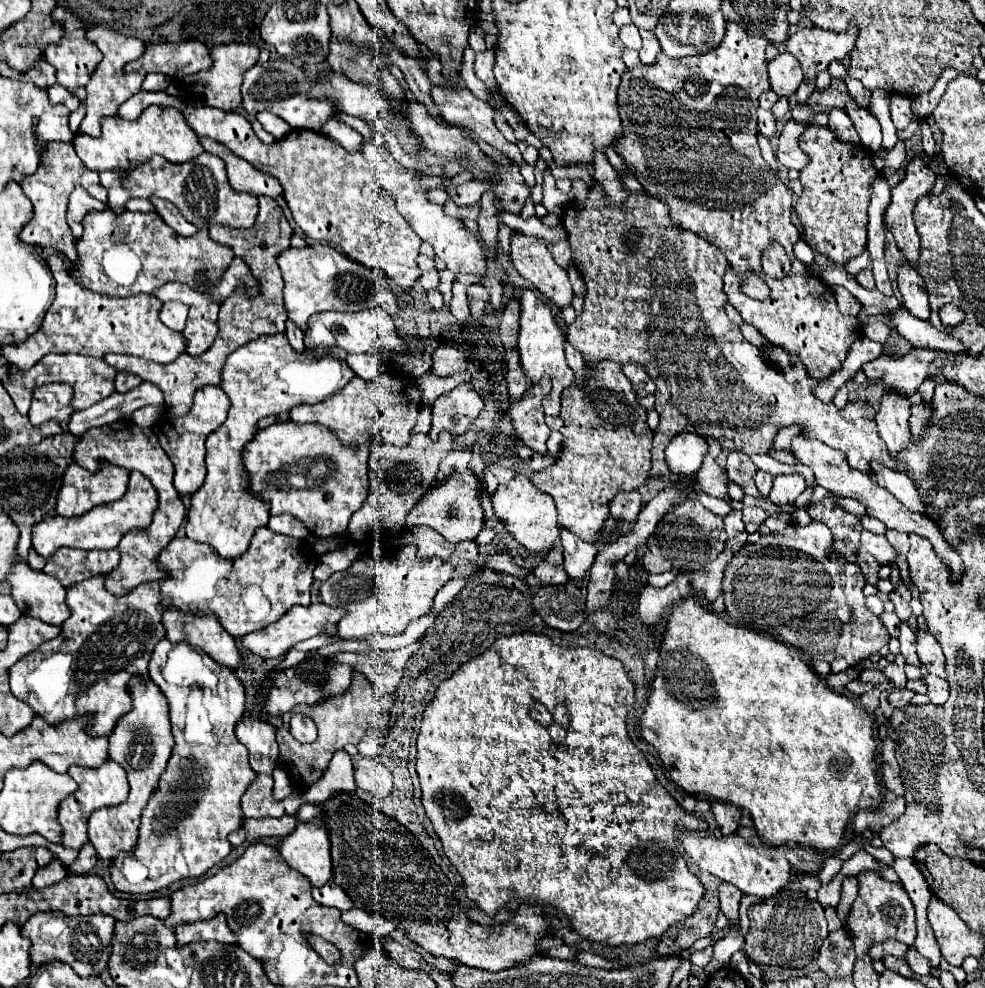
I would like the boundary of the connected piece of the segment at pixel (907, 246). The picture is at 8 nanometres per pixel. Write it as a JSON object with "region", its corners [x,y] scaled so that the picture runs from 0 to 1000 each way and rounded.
{"region":[[[928,159],[922,167],[920,167],[920,179],[906,191],[906,203],[902,207],[902,214],[899,214],[899,230],[906,234],[908,242],[910,242],[910,248],[916,256],[920,266],[930,272],[932,270],[932,260],[934,260],[934,240],[930,236],[930,230],[928,230],[928,222],[926,222],[926,214],[932,205],[934,199],[942,197],[948,189],[948,183],[950,183],[950,177],[948,173],[940,167],[940,163],[936,163],[934,159]]]}

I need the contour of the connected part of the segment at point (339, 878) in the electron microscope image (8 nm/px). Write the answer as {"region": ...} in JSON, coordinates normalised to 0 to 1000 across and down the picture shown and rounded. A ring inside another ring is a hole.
{"region":[[[400,782],[400,803],[388,811],[388,819],[368,813],[359,805],[343,803],[335,811],[327,813],[333,843],[337,851],[337,871],[339,871],[339,892],[355,906],[359,918],[374,924],[386,926],[398,932],[404,940],[412,944],[416,952],[430,959],[439,967],[449,967],[457,973],[465,973],[475,979],[493,981],[493,983],[512,983],[522,977],[538,973],[542,967],[548,967],[546,952],[554,946],[560,946],[560,936],[554,932],[550,918],[546,916],[528,916],[526,924],[510,936],[487,936],[479,932],[473,922],[465,918],[471,908],[471,892],[463,890],[463,878],[451,867],[449,853],[443,847],[437,829],[430,823],[426,813],[426,793],[422,782]],[[432,902],[441,902],[441,908],[432,908]]]}

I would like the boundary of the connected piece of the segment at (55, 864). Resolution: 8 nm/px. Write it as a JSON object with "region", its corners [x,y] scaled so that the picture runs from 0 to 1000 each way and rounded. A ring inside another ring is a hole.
{"region":[[[55,867],[47,878],[39,880],[39,884],[37,884],[35,890],[32,890],[32,898],[35,898],[35,900],[45,900],[45,898],[49,898],[49,896],[55,896],[55,894],[63,892],[65,888],[67,888],[65,876]]]}

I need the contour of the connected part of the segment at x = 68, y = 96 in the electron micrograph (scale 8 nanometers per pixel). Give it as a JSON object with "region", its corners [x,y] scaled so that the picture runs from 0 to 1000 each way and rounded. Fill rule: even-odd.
{"region":[[[55,84],[55,86],[49,90],[49,94],[51,94],[51,102],[55,102],[55,104],[65,104],[71,112],[75,112],[75,110],[81,108],[81,102],[79,102],[69,90],[65,90],[65,88],[59,86],[59,84]]]}

